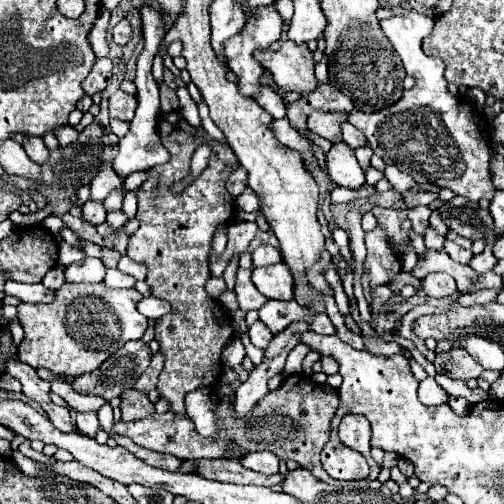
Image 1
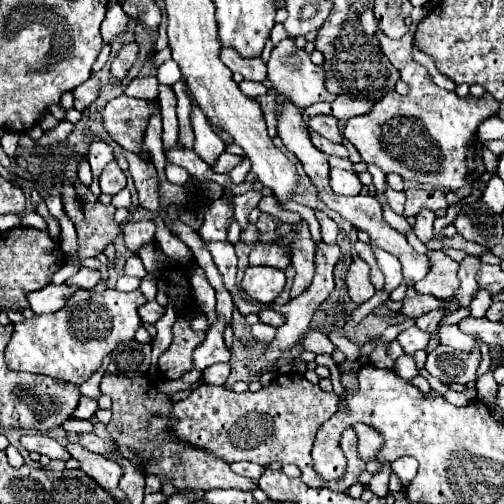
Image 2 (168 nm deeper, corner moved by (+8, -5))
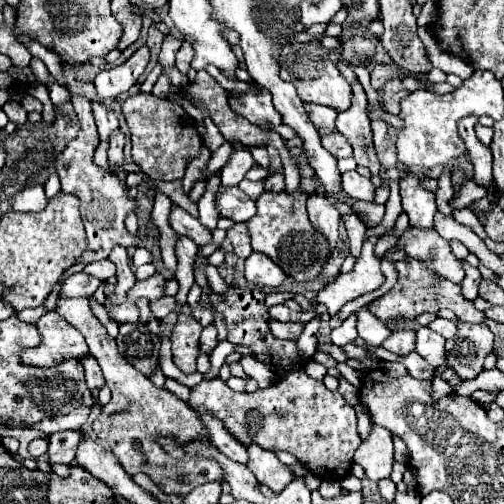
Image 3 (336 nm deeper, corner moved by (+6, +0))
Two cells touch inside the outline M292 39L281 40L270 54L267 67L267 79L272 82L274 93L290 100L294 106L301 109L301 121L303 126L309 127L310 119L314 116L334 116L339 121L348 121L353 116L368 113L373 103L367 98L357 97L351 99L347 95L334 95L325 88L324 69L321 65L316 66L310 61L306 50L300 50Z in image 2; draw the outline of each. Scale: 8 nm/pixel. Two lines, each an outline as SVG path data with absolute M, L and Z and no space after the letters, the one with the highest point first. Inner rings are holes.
M292 39L281 40L270 54L267 67L267 79L272 82L274 93L290 100L299 109L307 108L318 102L334 101L335 95L325 88L324 69L310 61L306 50L300 50Z
M335 95L334 101L318 102L301 109L301 121L303 126L307 128L310 119L314 119L314 116L319 115L334 116L339 121L348 121L353 116L368 113L372 109L372 105L373 103L364 97L351 99L347 95Z

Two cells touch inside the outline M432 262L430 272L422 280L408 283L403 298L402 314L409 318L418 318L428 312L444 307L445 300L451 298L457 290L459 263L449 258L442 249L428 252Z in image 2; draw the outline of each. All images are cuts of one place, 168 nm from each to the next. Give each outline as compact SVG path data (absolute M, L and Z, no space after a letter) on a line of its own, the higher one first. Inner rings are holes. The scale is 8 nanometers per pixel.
M442 249L428 252L428 258L432 262L430 272L419 282L413 283L413 288L419 294L434 296L438 300L448 300L459 285L459 263L449 258Z
M408 283L406 296L403 298L402 314L409 318L418 318L428 312L444 307L445 300L438 300L434 296L419 294L413 288L413 283Z

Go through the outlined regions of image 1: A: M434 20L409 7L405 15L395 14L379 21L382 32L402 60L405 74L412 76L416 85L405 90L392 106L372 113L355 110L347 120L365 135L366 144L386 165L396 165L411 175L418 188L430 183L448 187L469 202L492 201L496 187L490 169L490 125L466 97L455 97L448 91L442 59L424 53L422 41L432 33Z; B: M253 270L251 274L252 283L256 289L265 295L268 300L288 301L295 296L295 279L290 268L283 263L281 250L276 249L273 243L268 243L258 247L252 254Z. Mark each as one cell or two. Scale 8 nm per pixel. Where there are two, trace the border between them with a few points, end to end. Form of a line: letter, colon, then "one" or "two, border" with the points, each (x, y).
A: one
B: two, border (282, 262), (268, 264), (254, 267)

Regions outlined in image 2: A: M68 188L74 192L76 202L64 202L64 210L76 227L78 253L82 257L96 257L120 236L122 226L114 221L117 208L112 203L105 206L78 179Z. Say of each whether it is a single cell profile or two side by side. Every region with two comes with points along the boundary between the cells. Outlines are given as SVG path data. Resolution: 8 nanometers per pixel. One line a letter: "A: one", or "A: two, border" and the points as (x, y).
A: one

